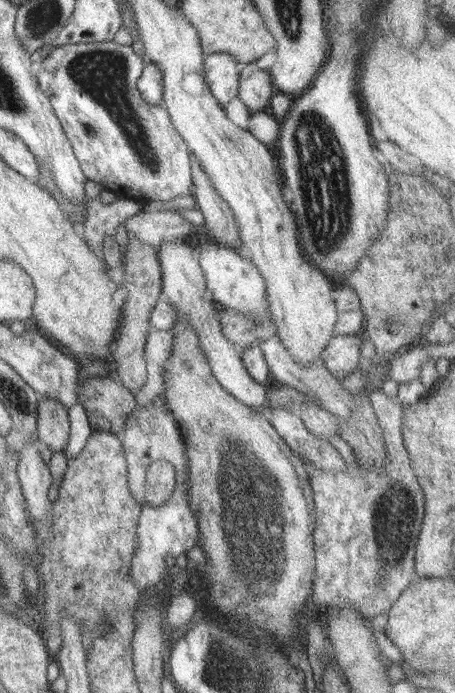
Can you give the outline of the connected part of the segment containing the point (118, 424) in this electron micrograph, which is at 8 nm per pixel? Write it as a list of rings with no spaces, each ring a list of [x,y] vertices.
[[[95,377],[80,383],[77,402],[84,405],[94,431],[120,435],[136,406],[136,397],[115,377]]]

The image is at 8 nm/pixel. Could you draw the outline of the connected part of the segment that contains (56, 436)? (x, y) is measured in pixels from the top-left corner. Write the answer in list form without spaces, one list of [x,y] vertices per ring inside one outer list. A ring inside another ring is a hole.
[[[38,399],[37,437],[55,453],[66,447],[70,434],[68,410],[60,401]]]

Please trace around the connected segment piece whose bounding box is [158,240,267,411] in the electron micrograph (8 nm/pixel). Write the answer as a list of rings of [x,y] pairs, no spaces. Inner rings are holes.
[[[184,240],[176,242],[162,242],[158,247],[158,263],[162,269],[161,290],[176,306],[179,316],[189,323],[195,331],[199,341],[200,349],[207,358],[211,372],[217,380],[228,390],[233,397],[248,407],[258,411],[264,411],[264,404],[267,400],[266,387],[256,383],[243,366],[240,351],[237,346],[222,333],[222,326],[219,322],[221,308],[212,301],[212,293],[206,286],[204,274],[197,257],[197,249],[192,249]]]

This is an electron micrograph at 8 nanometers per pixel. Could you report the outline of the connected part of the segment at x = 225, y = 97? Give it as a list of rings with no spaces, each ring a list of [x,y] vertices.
[[[228,53],[207,54],[204,59],[204,78],[214,98],[226,107],[238,96],[239,76],[245,63],[239,63]]]

